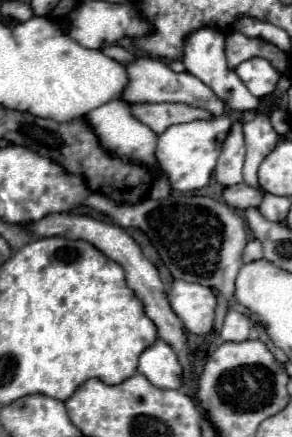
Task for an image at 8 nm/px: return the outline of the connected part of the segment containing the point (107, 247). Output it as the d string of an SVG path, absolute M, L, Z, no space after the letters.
M48 215L44 217L40 223L32 223L30 229L36 233L36 235L42 235L42 237L52 237L52 235L60 235L60 237L66 237L66 239L84 239L88 243L92 243L96 249L100 249L106 257L110 257L112 261L120 263L124 273L126 273L126 281L128 281L128 287L132 287L132 291L138 295L138 299L144 303L144 309L146 309L146 315L154 321L154 325L158 327L158 337L164 339L166 343L172 345L172 349L178 353L178 359L184 367L184 373L190 373L190 363L186 361L186 335L184 335L184 327L180 323L180 319L176 317L176 313L172 311L168 299L166 299L166 293L164 293L164 285L160 281L160 275L158 275L158 269L144 257L142 249L138 247L138 243L118 225L110 225L110 223L102 223L98 219L92 219L88 215Z

